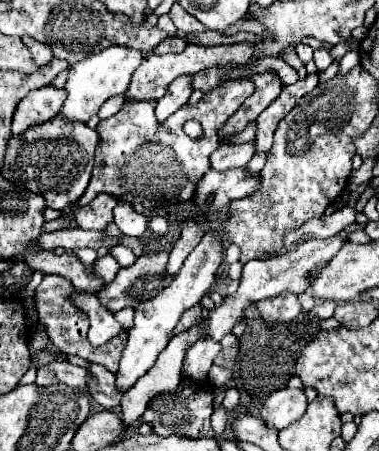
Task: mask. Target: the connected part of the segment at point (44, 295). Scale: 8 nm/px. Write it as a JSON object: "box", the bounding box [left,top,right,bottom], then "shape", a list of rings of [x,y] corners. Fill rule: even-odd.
{"box":[35,276,127,372],"shape":[[[43,276],[43,282],[37,286],[37,294],[35,294],[35,304],[37,304],[37,312],[39,312],[39,322],[45,326],[45,334],[51,340],[51,344],[61,352],[61,354],[75,354],[81,356],[89,362],[101,364],[111,372],[117,372],[119,368],[119,360],[121,360],[121,352],[127,344],[127,334],[119,334],[115,338],[111,338],[107,344],[103,346],[91,346],[91,342],[87,340],[87,330],[89,330],[89,318],[85,312],[81,312],[79,308],[75,308],[69,302],[69,296],[73,292],[73,286],[69,284],[69,280],[65,280],[63,276]]]}

